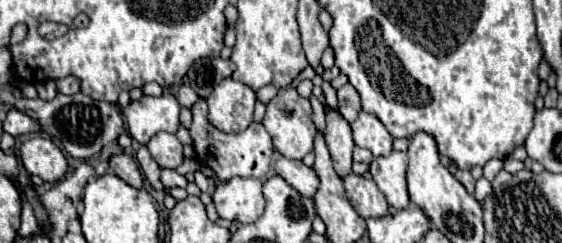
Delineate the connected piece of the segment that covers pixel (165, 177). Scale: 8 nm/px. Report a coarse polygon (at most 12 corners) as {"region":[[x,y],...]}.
{"region":[[161,170],[167,190],[187,188],[187,178],[177,170]]}

